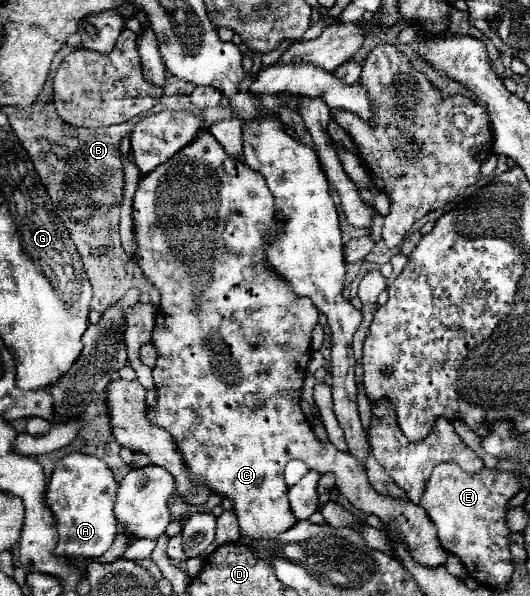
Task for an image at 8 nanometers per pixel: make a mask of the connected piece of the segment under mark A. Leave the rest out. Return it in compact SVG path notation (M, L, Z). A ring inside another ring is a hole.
M71 452L57 460L47 486L47 502L59 530L59 542L55 548L57 556L91 560L103 556L109 550L117 536L117 524L113 514L115 492L117 482L111 468L97 456Z

